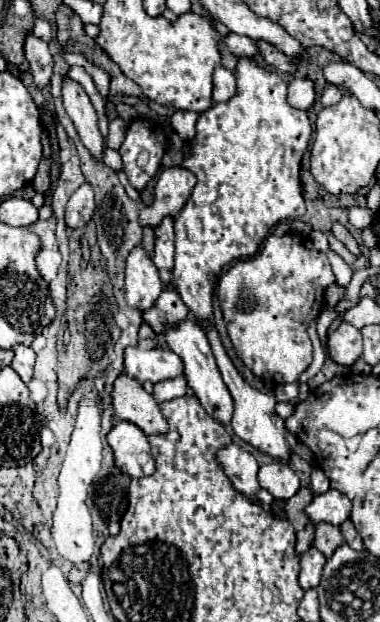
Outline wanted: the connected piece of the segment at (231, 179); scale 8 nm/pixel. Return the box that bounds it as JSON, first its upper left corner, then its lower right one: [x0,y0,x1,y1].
[172,58,312,316]

